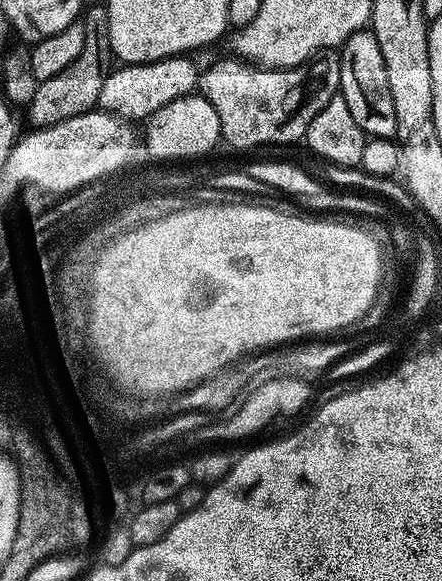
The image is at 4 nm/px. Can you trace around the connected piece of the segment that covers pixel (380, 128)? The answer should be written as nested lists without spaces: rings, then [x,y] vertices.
[[[362,30],[347,38],[339,49],[341,62],[341,86],[339,94],[347,102],[351,109],[351,115],[355,122],[365,131],[366,137],[378,140],[387,140],[396,137],[397,118],[395,114],[395,98],[391,96],[391,86],[387,82],[387,66],[383,62],[383,50],[379,50],[379,42],[373,36],[372,31]]]

